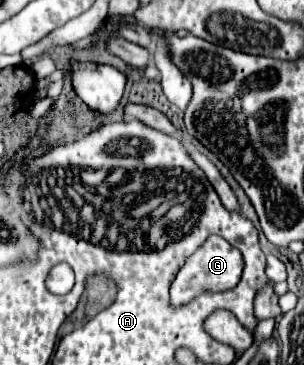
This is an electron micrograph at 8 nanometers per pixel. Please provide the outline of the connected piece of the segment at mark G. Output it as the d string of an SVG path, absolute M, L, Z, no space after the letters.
M210 236L186 260L186 264L176 274L176 280L170 286L172 304L176 304L176 306L186 304L186 300L192 300L196 294L200 294L204 290L228 290L228 288L234 288L240 282L240 278L242 278L242 270L244 270L244 260L242 260L240 250L236 252L236 248L232 248L220 236Z

